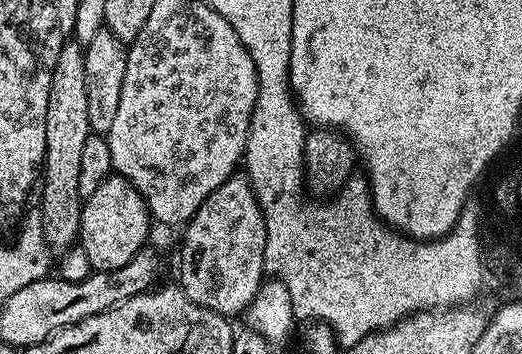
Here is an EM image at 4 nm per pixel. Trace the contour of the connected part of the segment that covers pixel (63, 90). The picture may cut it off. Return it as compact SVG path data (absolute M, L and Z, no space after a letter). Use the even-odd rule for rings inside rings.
M68 42L62 47L60 50L60 58L56 60L56 70L52 74L52 86L50 87L50 93L48 94L48 114L44 118L46 159L44 161L44 179L40 184L40 192L42 188L42 209L40 209L40 215L42 218L42 230L44 232L44 238L46 239L46 246L50 252L54 254L61 254L67 252L69 248L75 247L75 245L79 243L80 233L82 231L82 206L84 203L84 197L78 192L80 190L80 157L82 156L82 151L84 151L84 142L88 142L88 138L92 135L90 131L90 123L88 122L88 82L86 81L86 74L84 72L85 58L86 53L83 45L77 42Z

